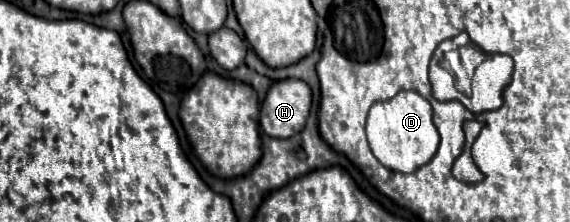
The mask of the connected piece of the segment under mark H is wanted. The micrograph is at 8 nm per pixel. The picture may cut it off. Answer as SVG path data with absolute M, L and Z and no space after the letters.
M277 81L261 105L261 129L269 137L293 137L303 131L311 109L311 89L305 81Z

